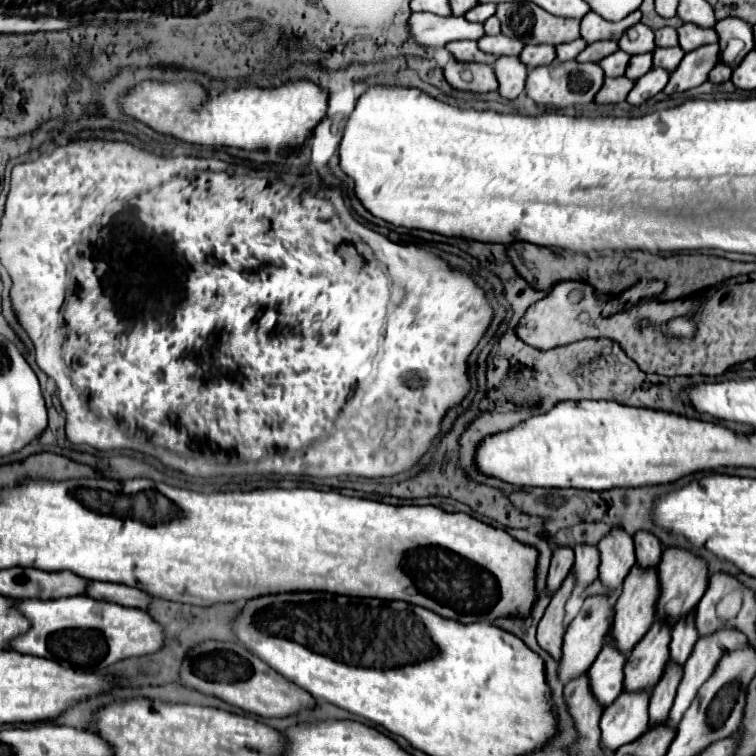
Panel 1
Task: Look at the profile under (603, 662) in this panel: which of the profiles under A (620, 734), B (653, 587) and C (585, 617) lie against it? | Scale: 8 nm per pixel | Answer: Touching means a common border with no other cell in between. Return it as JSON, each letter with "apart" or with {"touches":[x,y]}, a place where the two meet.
{"A":{"touches":[614,699]},"B":{"touches":[617,646]},"C":{"touches":[597,655]}}

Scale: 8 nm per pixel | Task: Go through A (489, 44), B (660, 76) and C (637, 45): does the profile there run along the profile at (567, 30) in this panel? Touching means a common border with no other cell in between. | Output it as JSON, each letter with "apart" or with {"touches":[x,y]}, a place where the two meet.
{"A":{"touches":[513,38]},"B":"apart","C":"apart"}

